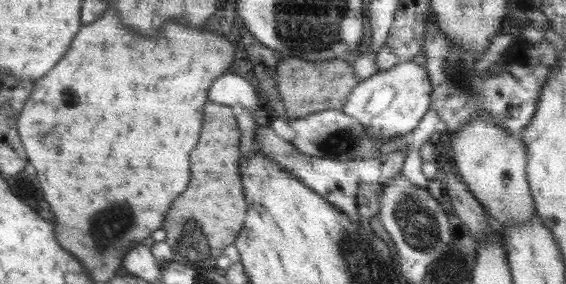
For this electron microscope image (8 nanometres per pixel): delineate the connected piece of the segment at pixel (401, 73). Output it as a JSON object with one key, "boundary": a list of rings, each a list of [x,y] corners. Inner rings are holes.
{"boundary":[[[414,60],[398,62],[390,71],[378,71],[358,83],[341,107],[347,116],[358,120],[371,133],[373,142],[384,144],[387,139],[410,133],[432,107],[432,84],[424,67]]]}

